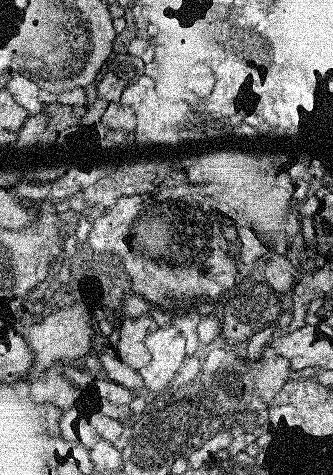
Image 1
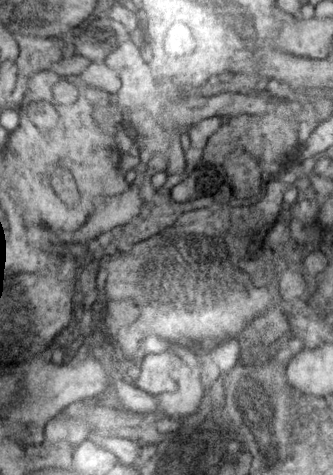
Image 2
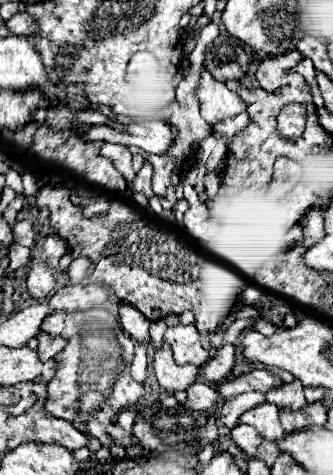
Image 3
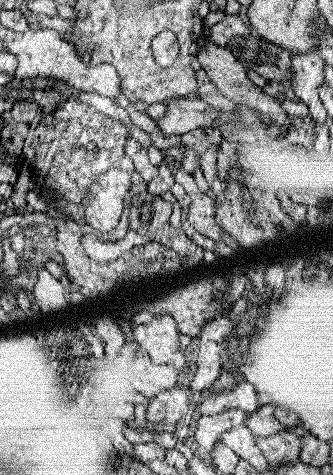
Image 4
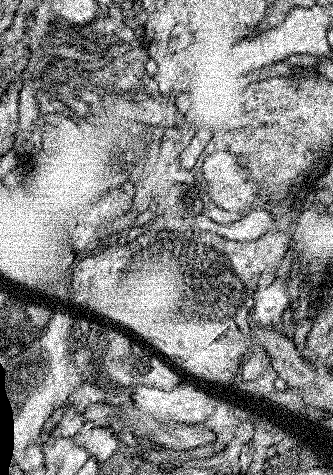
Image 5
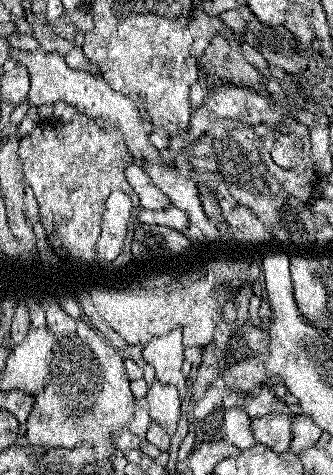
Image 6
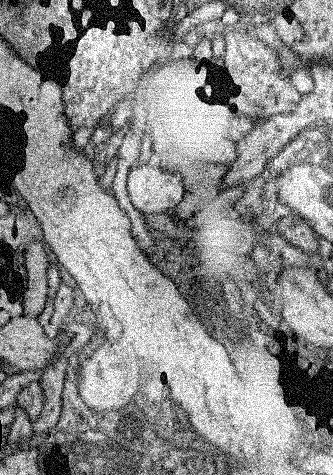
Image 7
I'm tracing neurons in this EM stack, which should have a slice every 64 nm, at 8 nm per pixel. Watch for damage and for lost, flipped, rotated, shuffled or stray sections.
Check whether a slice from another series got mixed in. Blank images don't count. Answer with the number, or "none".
7

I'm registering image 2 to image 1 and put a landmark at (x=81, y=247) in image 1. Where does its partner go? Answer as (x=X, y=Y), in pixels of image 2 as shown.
(x=100, y=294)

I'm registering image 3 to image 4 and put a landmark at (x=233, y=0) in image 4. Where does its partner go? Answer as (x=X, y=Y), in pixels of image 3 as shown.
(x=212, y=7)

